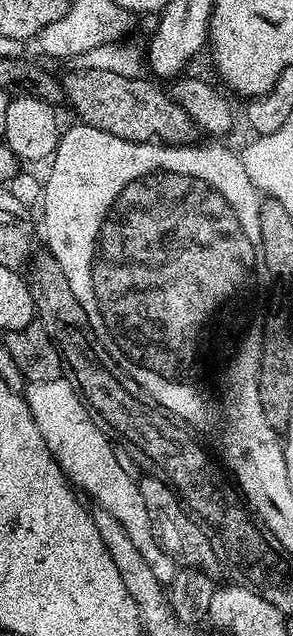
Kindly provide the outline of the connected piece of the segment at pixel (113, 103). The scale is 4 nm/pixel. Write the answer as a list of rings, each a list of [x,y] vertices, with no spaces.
[[[72,69],[68,76],[63,76],[64,97],[67,106],[72,106],[72,111],[77,115],[79,122],[86,127],[103,129],[114,137],[122,137],[131,143],[150,143],[159,141],[169,145],[188,145],[198,135],[196,122],[189,117],[186,109],[177,103],[171,94],[168,95],[151,78],[122,77],[122,73],[102,73],[102,69],[86,69],[85,71]]]

